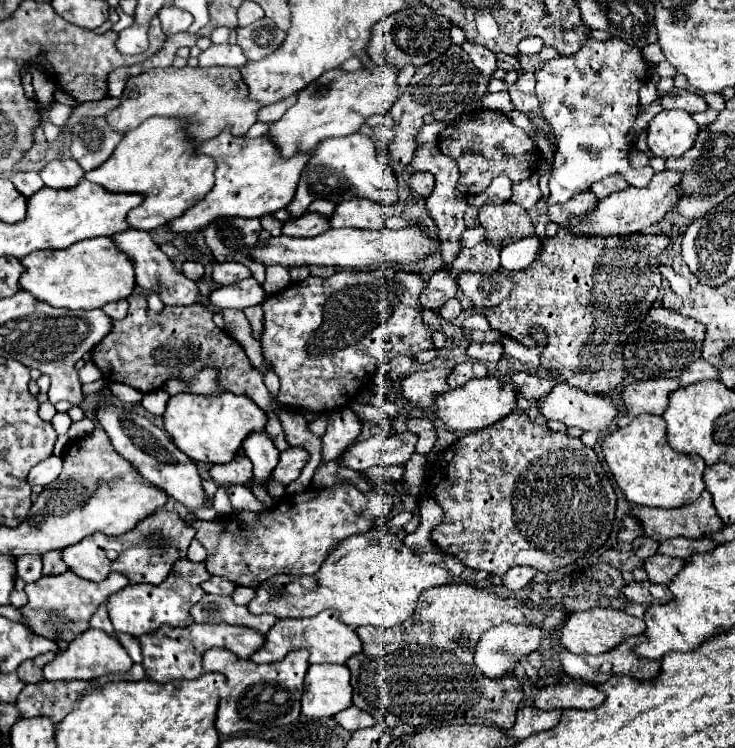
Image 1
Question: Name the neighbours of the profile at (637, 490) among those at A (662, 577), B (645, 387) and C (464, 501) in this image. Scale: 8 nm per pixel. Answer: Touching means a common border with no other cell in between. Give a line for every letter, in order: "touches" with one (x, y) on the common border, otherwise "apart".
A: apart
B: touches (647, 413)
C: touches (607, 470)

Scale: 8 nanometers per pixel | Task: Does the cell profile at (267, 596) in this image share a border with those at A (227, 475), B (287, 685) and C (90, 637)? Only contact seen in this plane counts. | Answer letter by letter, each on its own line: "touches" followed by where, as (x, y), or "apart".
A: apart
B: apart
C: apart

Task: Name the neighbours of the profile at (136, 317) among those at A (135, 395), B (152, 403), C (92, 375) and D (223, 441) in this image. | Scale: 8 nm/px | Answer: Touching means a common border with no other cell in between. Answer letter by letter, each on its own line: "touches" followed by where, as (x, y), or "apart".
A: touches (128, 384)
B: touches (153, 390)
C: touches (98, 367)
D: touches (249, 397)

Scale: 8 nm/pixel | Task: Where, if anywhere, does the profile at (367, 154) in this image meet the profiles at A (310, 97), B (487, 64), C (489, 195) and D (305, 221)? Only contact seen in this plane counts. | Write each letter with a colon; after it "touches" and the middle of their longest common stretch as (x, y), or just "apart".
A: touches (334, 137)
B: apart
C: apart
D: touches (300, 215)

